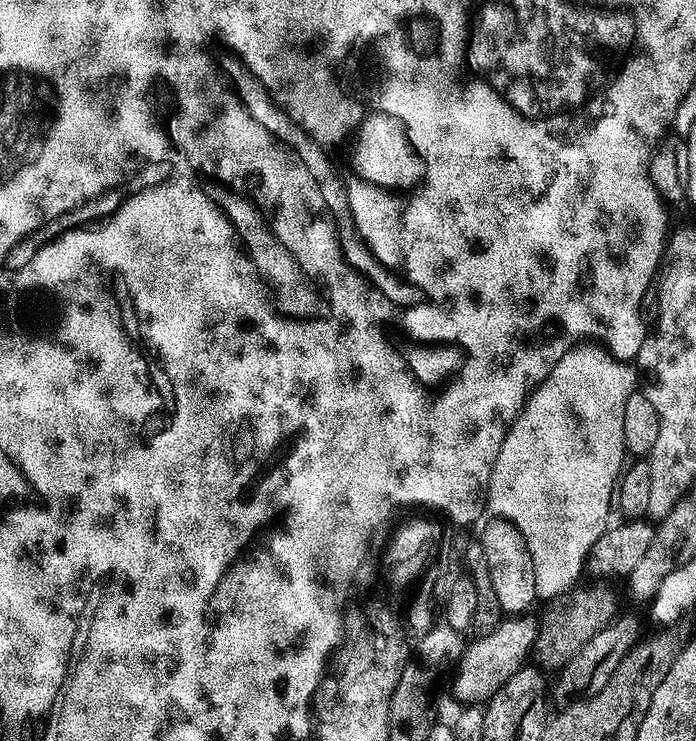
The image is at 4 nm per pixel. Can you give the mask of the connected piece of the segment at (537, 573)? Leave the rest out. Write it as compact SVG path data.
M581 342L558 358L550 374L528 395L518 418L508 427L490 474L486 508L493 517L518 526L522 538L526 538L534 562L534 586L541 601L551 602L577 587L576 579L580 570L585 569L588 552L606 530L604 519L608 511L613 511L614 493L626 461L622 438L626 398L637 388L638 372L629 361L613 356L599 343Z

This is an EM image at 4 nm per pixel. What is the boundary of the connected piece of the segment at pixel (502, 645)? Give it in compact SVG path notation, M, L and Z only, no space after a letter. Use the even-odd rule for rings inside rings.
M520 614L515 618L501 619L500 624L490 634L477 635L476 641L463 649L455 665L456 677L452 680L452 692L464 706L480 706L492 699L495 692L510 679L519 668L525 667L529 659L532 644L536 641L538 627L531 615ZM460 664L460 665L459 665Z

